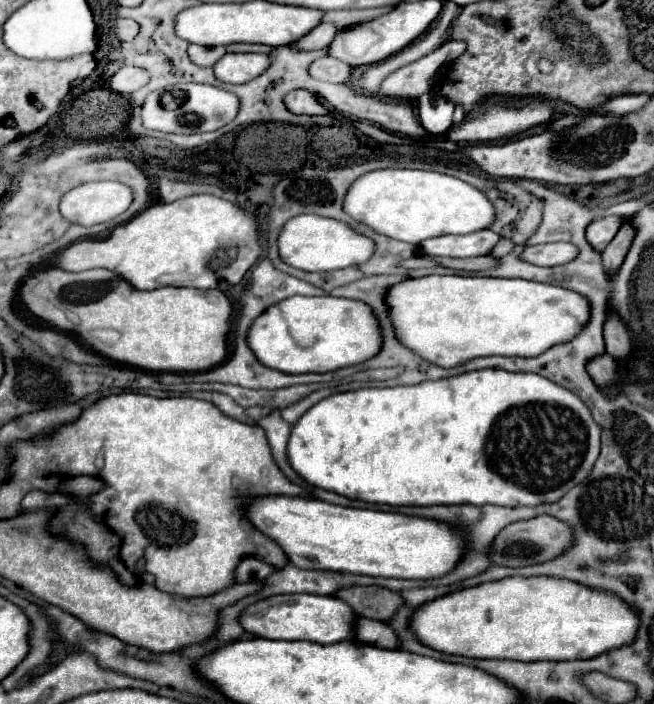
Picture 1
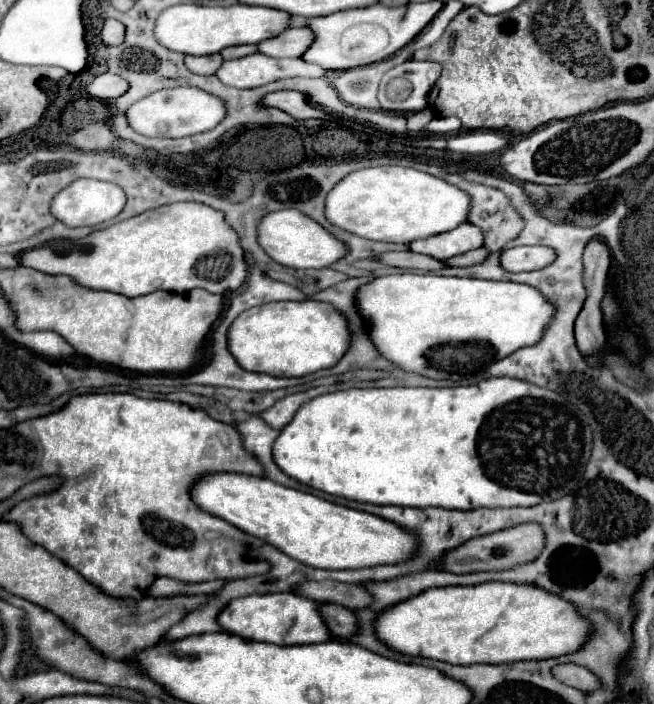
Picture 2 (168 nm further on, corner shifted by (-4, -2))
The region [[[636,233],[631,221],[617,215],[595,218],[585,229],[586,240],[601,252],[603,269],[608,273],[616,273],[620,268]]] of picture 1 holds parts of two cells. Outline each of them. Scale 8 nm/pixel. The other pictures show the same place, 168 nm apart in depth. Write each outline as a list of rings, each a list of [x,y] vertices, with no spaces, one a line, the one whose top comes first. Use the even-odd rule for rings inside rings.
[[[617,215],[595,218],[585,229],[586,240],[595,251],[602,252],[614,239],[623,222],[624,219]]]
[[[625,220],[614,239],[601,252],[603,269],[608,273],[616,273],[622,262],[624,262],[627,252],[630,251],[636,233],[637,228],[634,227],[633,223]]]

